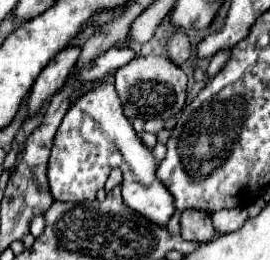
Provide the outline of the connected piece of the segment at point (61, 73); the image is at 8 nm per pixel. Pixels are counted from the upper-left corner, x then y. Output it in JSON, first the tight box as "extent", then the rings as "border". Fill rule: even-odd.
{"extent":[27,47,81,117],"border":[[[67,47],[65,51],[61,51],[59,55],[55,55],[51,59],[47,69],[41,71],[41,75],[37,77],[37,81],[29,93],[29,99],[27,99],[27,115],[29,117],[35,117],[37,111],[43,107],[43,103],[49,101],[57,93],[59,87],[63,87],[63,81],[67,79],[79,53],[81,53],[79,47]]]}

